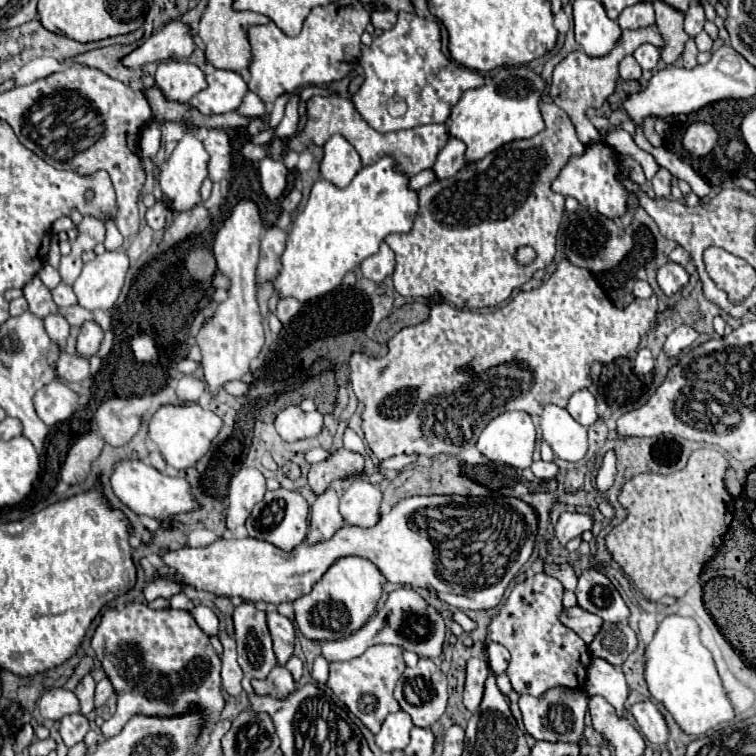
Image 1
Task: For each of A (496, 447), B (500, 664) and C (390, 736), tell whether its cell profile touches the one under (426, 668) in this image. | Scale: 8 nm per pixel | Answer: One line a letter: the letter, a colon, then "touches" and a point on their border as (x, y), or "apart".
A: apart
B: apart
C: touches (409, 715)

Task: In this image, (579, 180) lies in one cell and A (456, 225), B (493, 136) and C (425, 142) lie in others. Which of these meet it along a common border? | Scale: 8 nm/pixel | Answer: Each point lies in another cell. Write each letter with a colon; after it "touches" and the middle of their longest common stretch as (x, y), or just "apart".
A: touches (561, 170)
B: apart
C: apart

